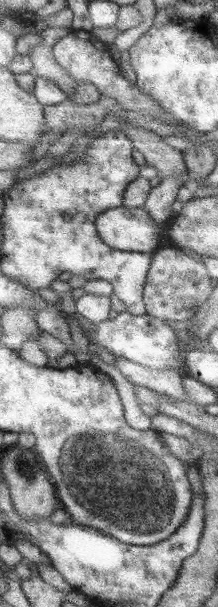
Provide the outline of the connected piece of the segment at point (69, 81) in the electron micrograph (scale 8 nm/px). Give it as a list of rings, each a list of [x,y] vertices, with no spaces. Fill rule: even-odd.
[[[48,27],[41,33],[42,42],[28,51],[28,55],[34,59],[34,74],[52,80],[69,96],[75,94],[79,82],[58,64],[54,49],[58,41],[72,30],[72,27]]]

